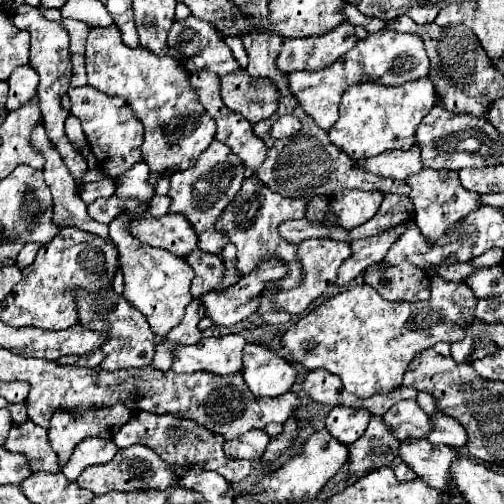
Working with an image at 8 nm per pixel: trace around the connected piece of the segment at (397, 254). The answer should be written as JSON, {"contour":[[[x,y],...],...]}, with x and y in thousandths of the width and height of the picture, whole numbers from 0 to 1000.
{"contour":[[[813,446],[810,458],[802,466],[794,466],[794,474],[774,490],[774,498],[762,510],[762,526],[766,530],[786,530],[798,518],[810,518],[833,534],[845,534],[845,502],[853,498],[849,478],[841,478],[841,470],[833,470],[833,454],[825,454],[825,446]]]}

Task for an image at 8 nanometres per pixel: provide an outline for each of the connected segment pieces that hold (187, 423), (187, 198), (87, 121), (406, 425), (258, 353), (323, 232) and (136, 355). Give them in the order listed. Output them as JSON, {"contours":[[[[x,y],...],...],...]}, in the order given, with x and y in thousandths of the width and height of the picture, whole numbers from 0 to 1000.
{"contours":[[[[274,815],[262,823],[262,831],[222,867],[222,875],[234,887],[258,887],[258,883],[290,883],[302,895],[310,895],[329,919],[337,923],[385,923],[397,931],[417,931],[437,938],[448,954],[456,958],[476,958],[500,931],[496,915],[484,911],[452,911],[440,895],[440,879],[444,867],[437,867],[433,859],[421,859],[397,843],[389,843],[377,831],[357,831],[349,823],[313,823],[313,819],[290,819],[290,815]]],[[[425,276],[417,292],[393,312],[385,331],[369,339],[349,339],[337,351],[337,379],[333,379],[333,387],[341,391],[337,419],[365,423],[373,438],[381,438],[381,450],[389,454],[389,466],[397,470],[397,494],[409,502],[437,502],[437,494],[452,482],[452,470],[444,470],[440,462],[425,454],[425,438],[472,383],[476,367],[488,355],[484,339],[488,335],[476,312],[464,308],[448,284]]],[[[179,169],[139,173],[135,192],[139,192],[139,224],[159,236],[163,256],[175,272],[175,284],[194,315],[194,331],[214,351],[226,355],[246,339],[254,339],[254,331],[262,331],[266,323],[282,319],[278,288],[286,276],[286,252],[278,248],[278,240],[270,240],[270,232],[262,232],[262,220],[254,216],[254,208],[246,208],[230,192],[214,192],[210,185],[198,185]]],[[[806,792],[786,800],[770,819],[762,819],[766,843],[778,843],[786,851],[786,863],[802,875],[817,871],[845,871],[857,855],[853,827],[829,808],[821,792]]],[[[492,681],[484,692],[484,756],[504,788],[556,788],[587,756],[587,732],[528,688]]],[[[583,435],[583,438],[563,438],[552,450],[552,462],[560,474],[591,486],[603,474],[619,474],[619,470],[647,470],[647,474],[671,474],[671,478],[687,478],[690,458],[679,450],[667,454],[651,454],[647,446],[635,446],[627,438],[611,438],[611,435]]],[[[206,569],[202,577],[194,573],[190,581],[155,581],[151,585],[151,605],[155,605],[155,625],[159,641],[175,653],[214,653],[218,673],[206,681],[202,696],[210,700],[210,712],[194,724],[194,732],[222,736],[222,732],[242,732],[242,728],[262,728],[262,732],[282,732],[302,720],[306,708],[306,661],[294,645],[294,633],[254,605],[254,597],[242,585],[230,585],[222,569]]]]}

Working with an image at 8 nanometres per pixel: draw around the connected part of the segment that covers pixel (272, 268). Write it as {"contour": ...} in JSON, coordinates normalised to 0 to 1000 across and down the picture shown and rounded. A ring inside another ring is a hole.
{"contour":[[[540,510],[532,518],[520,518],[492,550],[480,550],[468,565],[452,569],[448,577],[437,577],[437,581],[421,577],[421,581],[405,585],[401,609],[409,613],[409,629],[417,629],[421,641],[440,645],[440,649],[468,645],[472,637],[488,633],[492,625],[500,625],[512,613],[512,585],[524,573],[524,565],[532,558],[548,558],[548,554],[560,554],[560,550],[563,550],[563,526],[556,526],[556,518],[548,518],[548,510]]]}

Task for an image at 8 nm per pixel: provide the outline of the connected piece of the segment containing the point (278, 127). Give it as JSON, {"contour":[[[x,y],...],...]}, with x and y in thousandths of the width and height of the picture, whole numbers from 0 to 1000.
{"contour":[[[563,228],[563,232],[552,232],[548,244],[540,248],[540,272],[548,272],[548,276],[575,272],[591,256],[595,256],[595,240],[587,232],[579,232],[579,228]]]}

